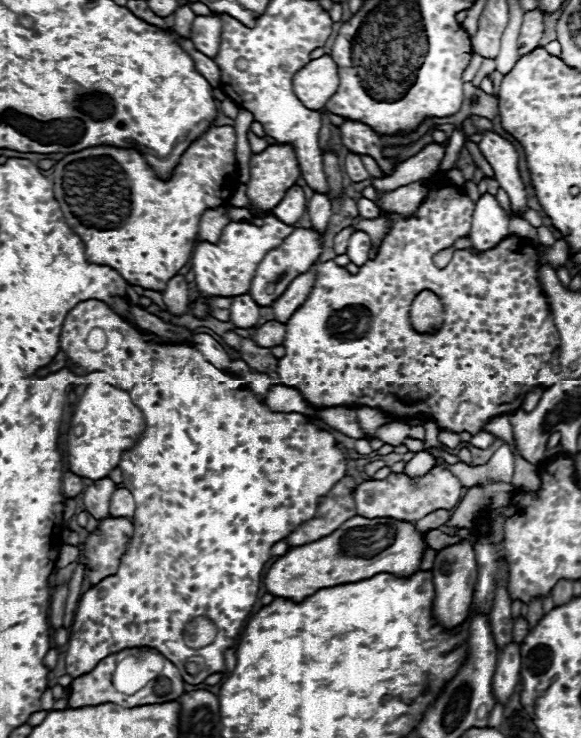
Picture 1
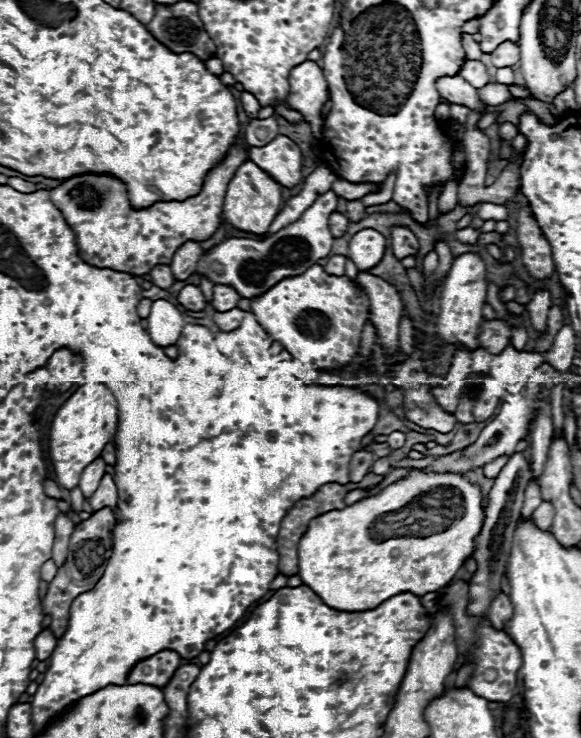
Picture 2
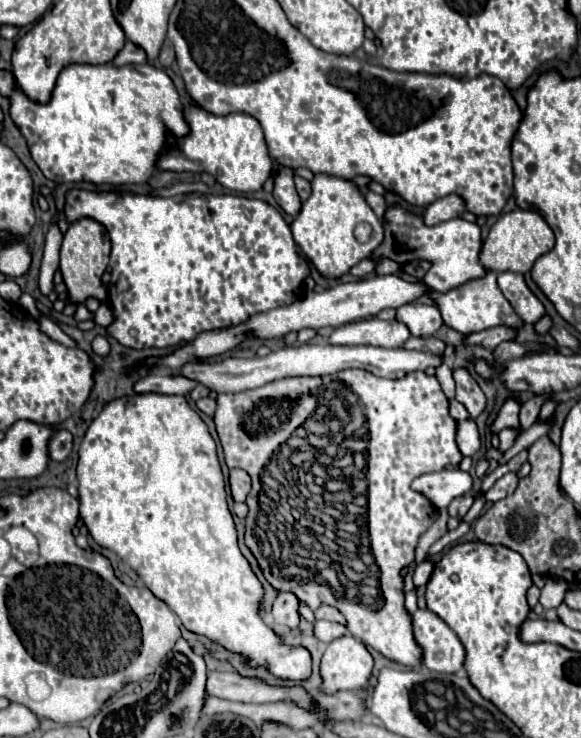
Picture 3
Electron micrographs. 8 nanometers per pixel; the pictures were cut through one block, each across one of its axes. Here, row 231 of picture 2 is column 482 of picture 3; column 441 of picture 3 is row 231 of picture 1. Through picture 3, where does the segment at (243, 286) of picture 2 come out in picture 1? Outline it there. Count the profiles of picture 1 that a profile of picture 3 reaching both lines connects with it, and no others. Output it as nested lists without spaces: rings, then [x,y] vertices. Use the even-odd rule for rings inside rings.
[[[296,228],[276,250],[270,250],[270,252],[264,256],[264,260],[258,264],[248,294],[250,294],[250,296],[254,298],[254,302],[260,304],[260,306],[270,306],[270,304],[274,304],[274,300],[278,300],[278,296],[284,294],[284,290],[288,288],[288,284],[290,284],[298,274],[306,272],[306,270],[316,262],[316,258],[320,256],[320,252],[322,252],[322,244],[318,242],[318,234],[312,232],[312,230]]]

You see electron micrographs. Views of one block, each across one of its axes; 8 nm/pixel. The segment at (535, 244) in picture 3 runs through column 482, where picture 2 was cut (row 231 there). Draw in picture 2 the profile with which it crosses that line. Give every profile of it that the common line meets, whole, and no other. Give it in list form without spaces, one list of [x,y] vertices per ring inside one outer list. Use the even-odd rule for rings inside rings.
[[[244,162],[228,184],[228,190],[224,196],[224,214],[222,216],[230,226],[234,226],[242,232],[260,236],[260,234],[268,232],[270,224],[274,222],[276,214],[280,212],[280,202],[282,202],[280,184],[276,180],[272,180],[254,162]]]

